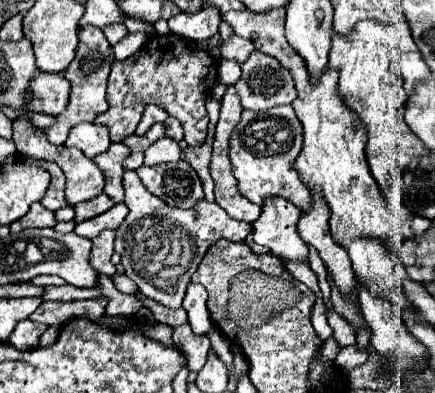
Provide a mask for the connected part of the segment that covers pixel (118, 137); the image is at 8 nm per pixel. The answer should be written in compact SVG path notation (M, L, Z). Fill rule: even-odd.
M152 34L148 42L130 58L116 60L112 64L108 80L108 110L96 117L96 124L110 128L110 140L122 142L126 136L134 134L146 104L162 108L168 116L180 120L184 128L184 140L188 146L202 146L208 128L208 82L212 88L218 82L218 62L208 56L206 50L196 48L190 40L176 34Z

